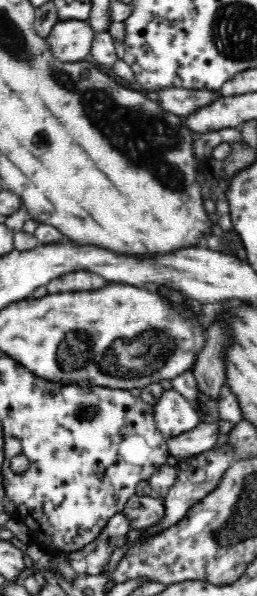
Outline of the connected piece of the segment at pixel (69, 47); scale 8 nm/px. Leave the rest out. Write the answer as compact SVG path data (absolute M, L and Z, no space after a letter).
M60 20L54 24L45 42L51 47L52 54L62 62L78 62L89 59L91 46L94 42L95 32L84 20Z

